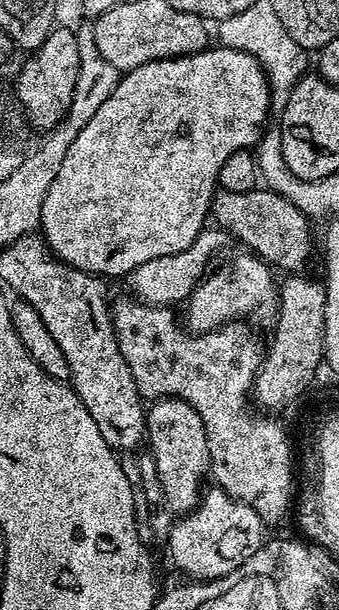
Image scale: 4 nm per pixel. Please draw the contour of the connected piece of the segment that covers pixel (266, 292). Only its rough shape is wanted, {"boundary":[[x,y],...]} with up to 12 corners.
{"boundary":[[249,251],[207,271],[184,324],[213,332],[242,316],[275,315],[269,264]]}

